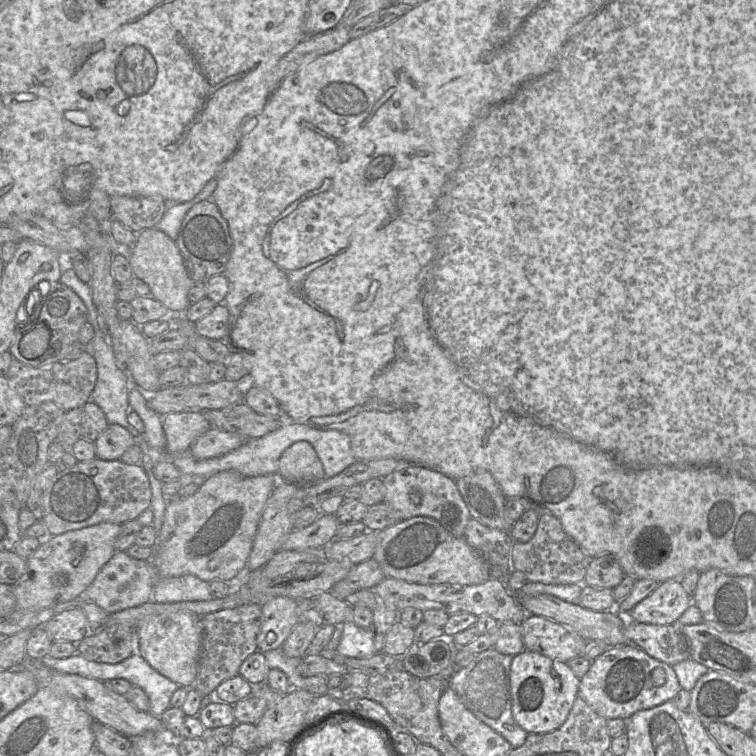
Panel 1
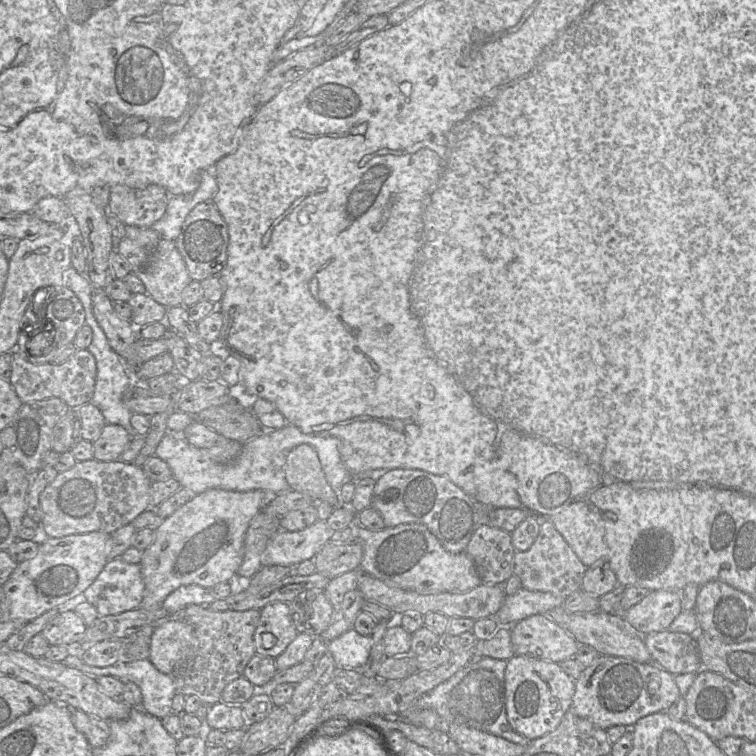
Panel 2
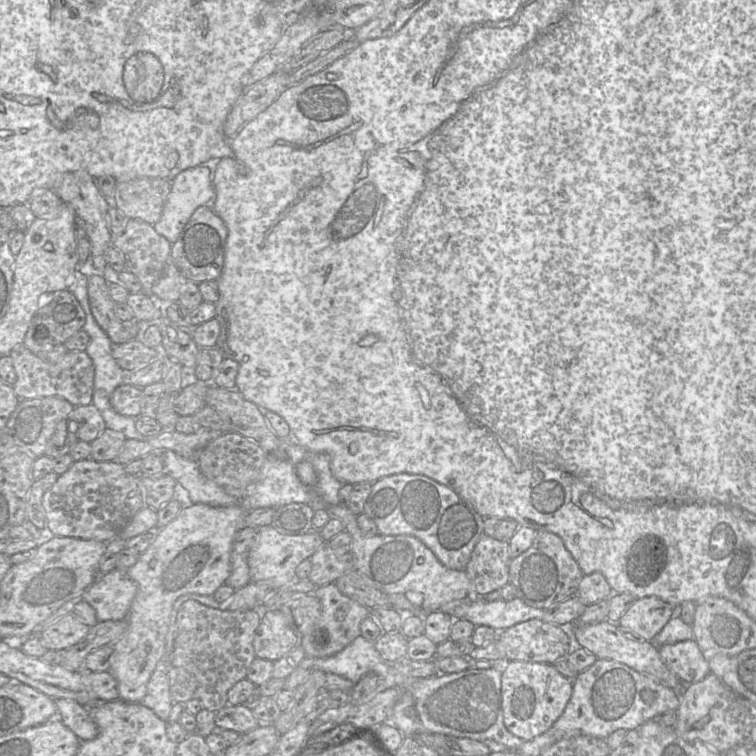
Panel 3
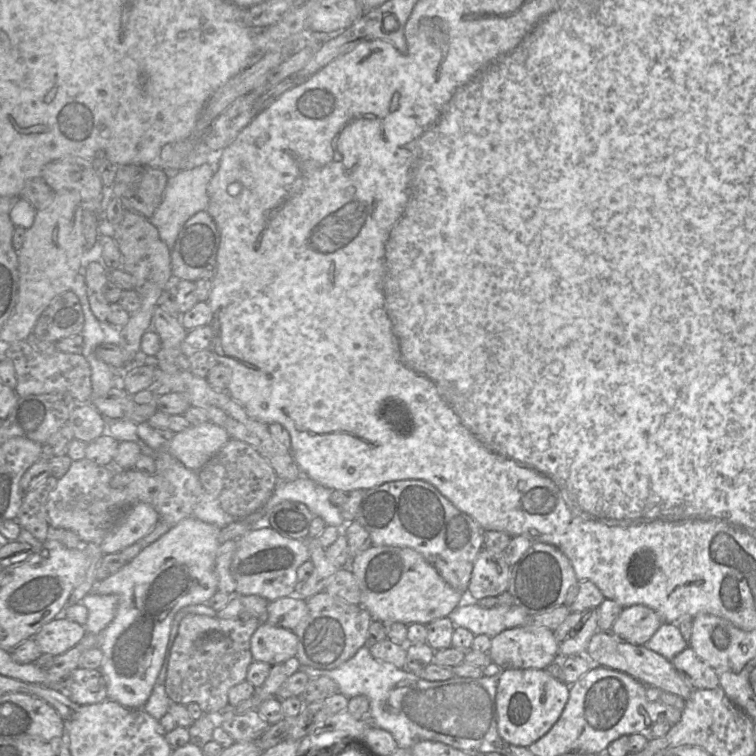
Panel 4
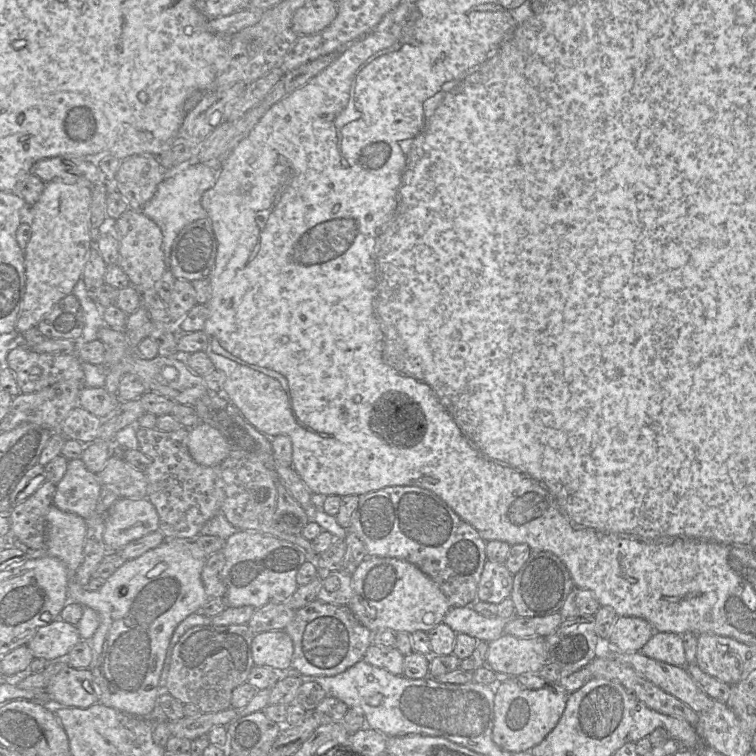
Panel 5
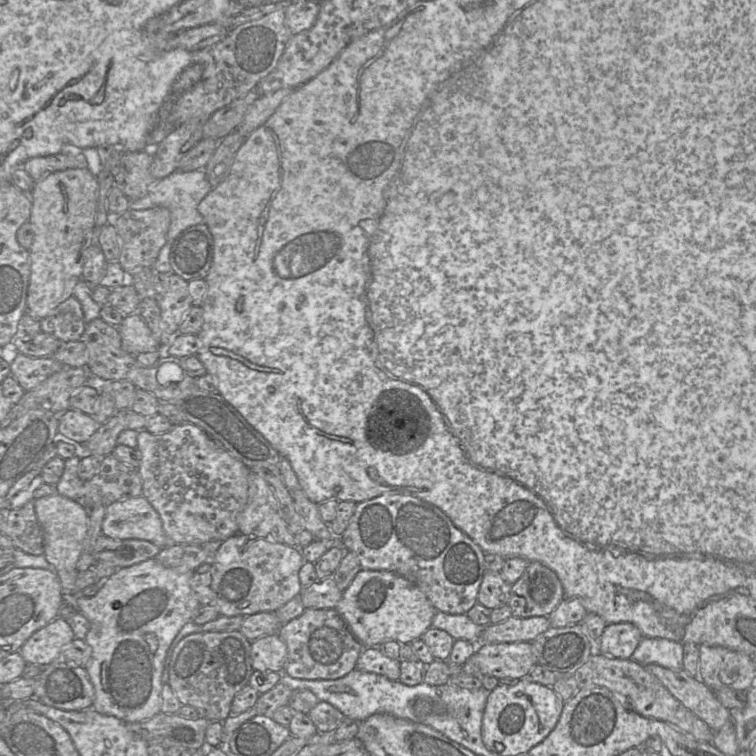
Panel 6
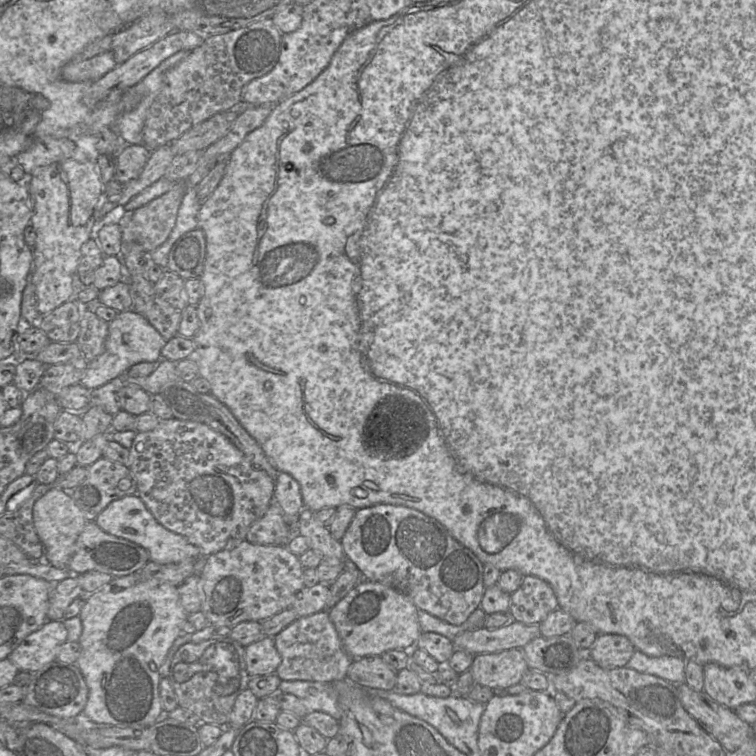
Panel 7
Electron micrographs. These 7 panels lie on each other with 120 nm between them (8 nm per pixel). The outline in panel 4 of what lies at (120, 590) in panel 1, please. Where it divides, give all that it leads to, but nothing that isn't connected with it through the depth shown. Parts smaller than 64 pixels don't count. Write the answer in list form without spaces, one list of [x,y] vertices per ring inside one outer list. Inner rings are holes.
[[[87,594],[81,603],[88,610],[85,628],[88,633],[99,635],[112,622],[118,607],[116,595]]]

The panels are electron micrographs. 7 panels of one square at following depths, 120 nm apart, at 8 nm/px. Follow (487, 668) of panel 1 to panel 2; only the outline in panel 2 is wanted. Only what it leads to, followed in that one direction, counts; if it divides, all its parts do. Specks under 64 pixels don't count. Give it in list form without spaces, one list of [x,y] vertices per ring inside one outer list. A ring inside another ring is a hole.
[[[482,657],[478,662],[469,663],[452,677],[423,695],[417,700],[416,705],[435,710],[443,722],[444,729],[448,724],[462,724],[526,746],[530,740],[513,730],[507,719],[506,666],[507,660]]]

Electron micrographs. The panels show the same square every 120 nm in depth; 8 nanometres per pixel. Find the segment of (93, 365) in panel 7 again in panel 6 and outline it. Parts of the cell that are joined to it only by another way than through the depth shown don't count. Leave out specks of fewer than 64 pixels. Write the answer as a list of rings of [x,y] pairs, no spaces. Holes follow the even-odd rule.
[[[137,312],[123,316],[118,329],[123,350],[135,357],[140,353],[163,350],[163,347],[154,338],[150,328]]]

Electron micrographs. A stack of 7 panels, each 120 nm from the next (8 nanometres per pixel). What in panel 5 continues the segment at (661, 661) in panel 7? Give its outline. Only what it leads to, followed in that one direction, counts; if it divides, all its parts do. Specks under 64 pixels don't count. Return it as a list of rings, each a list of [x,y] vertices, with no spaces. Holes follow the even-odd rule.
[[[654,632],[641,649],[645,656],[670,665],[685,667],[686,656],[682,638],[674,632]]]

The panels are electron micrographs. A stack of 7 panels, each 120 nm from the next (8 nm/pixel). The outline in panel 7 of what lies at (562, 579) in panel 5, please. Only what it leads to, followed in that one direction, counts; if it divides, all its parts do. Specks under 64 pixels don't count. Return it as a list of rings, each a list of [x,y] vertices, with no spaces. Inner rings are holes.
[[[523,576],[519,588],[511,594],[511,620],[525,624],[540,624],[559,607],[552,586],[537,576]]]

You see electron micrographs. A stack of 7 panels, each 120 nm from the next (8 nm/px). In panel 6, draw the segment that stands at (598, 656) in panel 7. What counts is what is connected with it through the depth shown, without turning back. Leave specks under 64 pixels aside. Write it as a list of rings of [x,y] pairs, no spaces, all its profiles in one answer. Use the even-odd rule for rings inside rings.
[[[631,622],[607,624],[597,642],[597,650],[605,656],[631,659],[642,638],[641,630]]]

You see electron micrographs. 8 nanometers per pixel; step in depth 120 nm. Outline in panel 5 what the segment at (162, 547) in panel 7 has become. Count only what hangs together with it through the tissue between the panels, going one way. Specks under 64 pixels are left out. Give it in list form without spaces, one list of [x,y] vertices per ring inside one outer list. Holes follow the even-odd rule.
[[[119,498],[106,516],[103,540],[108,551],[118,551],[127,544],[158,531],[160,519],[147,499]]]

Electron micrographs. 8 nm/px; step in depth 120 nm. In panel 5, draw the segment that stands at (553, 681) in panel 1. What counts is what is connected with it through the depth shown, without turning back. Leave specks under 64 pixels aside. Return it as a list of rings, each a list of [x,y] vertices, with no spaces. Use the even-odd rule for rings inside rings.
[[[537,673],[511,676],[494,686],[493,741],[511,752],[530,751],[542,742],[559,722],[568,699],[568,693],[559,685],[542,678]]]

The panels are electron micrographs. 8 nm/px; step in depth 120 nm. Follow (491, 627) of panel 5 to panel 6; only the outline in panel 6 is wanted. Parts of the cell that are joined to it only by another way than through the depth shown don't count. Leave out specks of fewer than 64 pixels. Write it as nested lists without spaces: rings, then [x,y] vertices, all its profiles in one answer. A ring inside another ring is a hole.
[[[437,611],[432,619],[432,628],[449,633],[455,640],[477,642],[486,626],[474,623],[467,614],[449,614]]]

